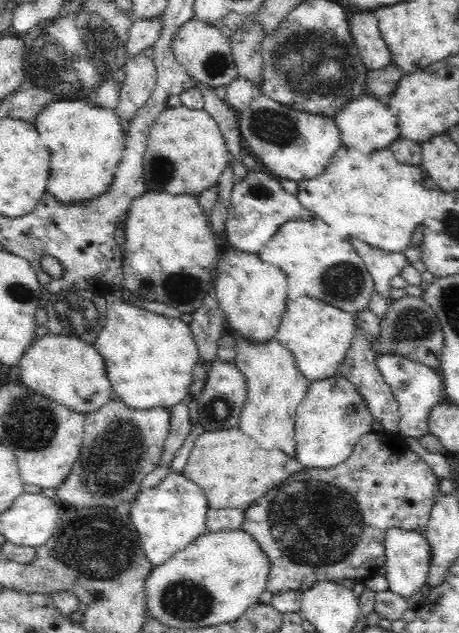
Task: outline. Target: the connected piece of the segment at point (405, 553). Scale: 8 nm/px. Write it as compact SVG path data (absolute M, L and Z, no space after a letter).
M390 529L385 534L386 562L384 576L388 580L389 590L400 597L411 597L420 587L427 584L432 566L432 548L426 535L419 531Z

